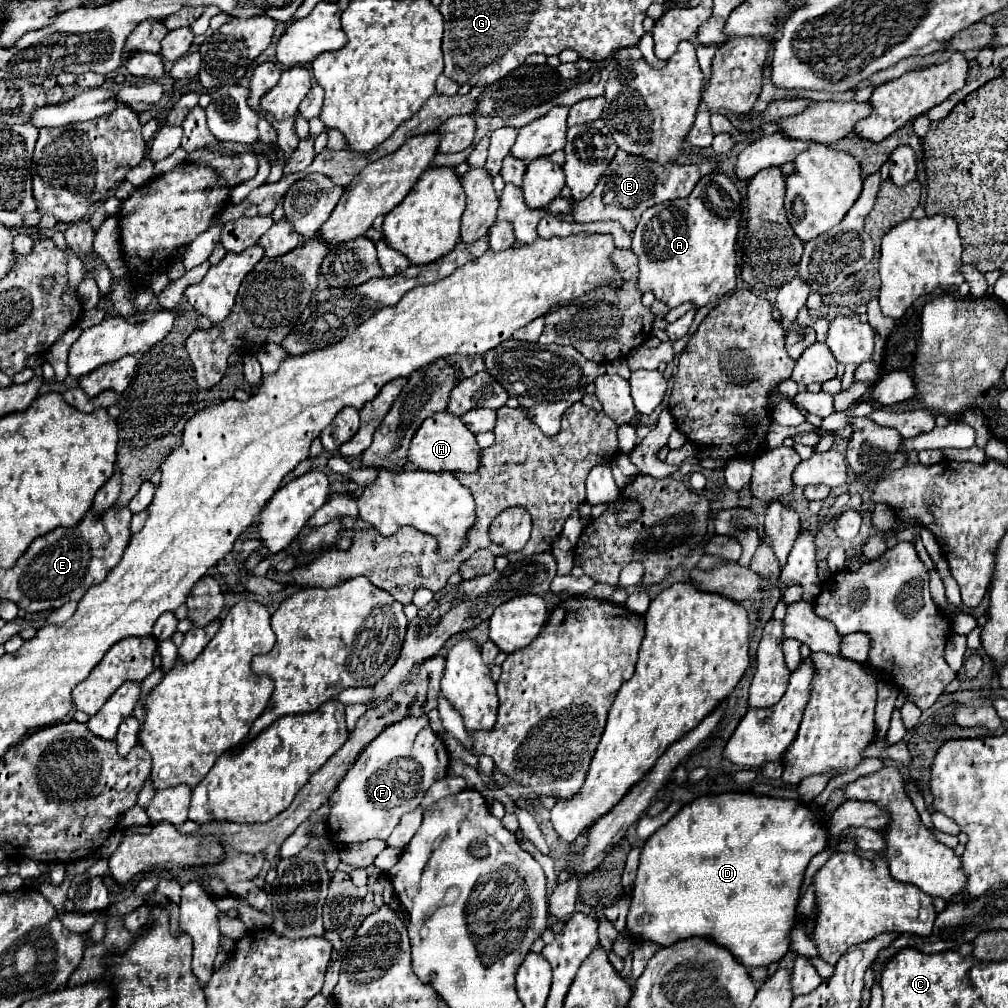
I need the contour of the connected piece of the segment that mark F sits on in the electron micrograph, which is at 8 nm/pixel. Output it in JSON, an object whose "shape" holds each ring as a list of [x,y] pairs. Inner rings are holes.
{"shape":[[[403,718],[387,726],[359,754],[347,776],[329,800],[327,832],[335,844],[355,844],[371,838],[387,840],[399,818],[415,810],[429,786],[447,776],[449,754],[443,740],[431,730],[429,718]]]}

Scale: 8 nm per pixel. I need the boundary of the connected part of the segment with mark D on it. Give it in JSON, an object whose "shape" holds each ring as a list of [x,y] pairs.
{"shape":[[[723,792],[713,796],[699,796],[691,804],[685,804],[665,826],[661,826],[643,846],[641,858],[639,858],[639,870],[635,878],[635,886],[631,892],[631,908],[627,916],[627,928],[635,938],[651,940],[659,946],[669,946],[677,940],[691,938],[691,936],[703,936],[713,938],[713,942],[721,942],[729,952],[733,952],[747,968],[755,966],[769,966],[775,960],[781,960],[789,950],[789,932],[795,924],[795,908],[799,900],[799,888],[803,882],[803,874],[807,864],[815,854],[819,854],[827,846],[827,834],[825,828],[819,826],[813,818],[813,812],[807,804],[799,800],[787,800],[787,798],[773,798],[773,796],[757,796],[747,792]]]}

